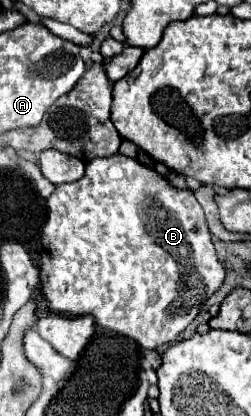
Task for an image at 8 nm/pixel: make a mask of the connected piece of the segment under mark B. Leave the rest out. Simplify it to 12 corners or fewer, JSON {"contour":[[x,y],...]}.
{"contour":[[120,152],[48,198],[41,293],[142,348],[222,286],[192,190]]}

